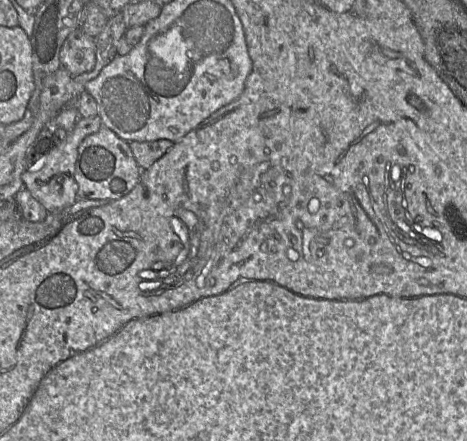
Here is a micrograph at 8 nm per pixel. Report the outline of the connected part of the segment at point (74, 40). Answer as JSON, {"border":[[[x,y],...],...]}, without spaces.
{"border":[[[80,29],[72,32],[65,40],[60,51],[61,67],[72,76],[88,73],[96,64],[96,38]]]}

